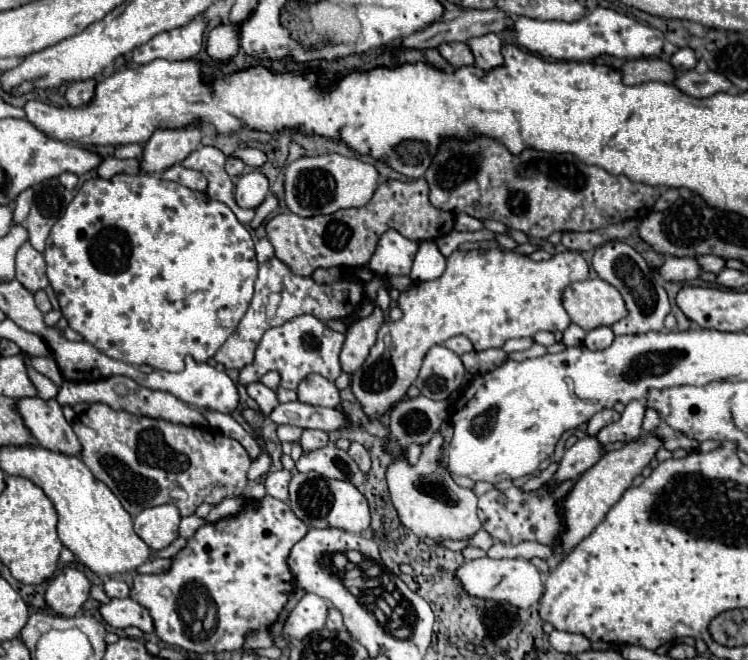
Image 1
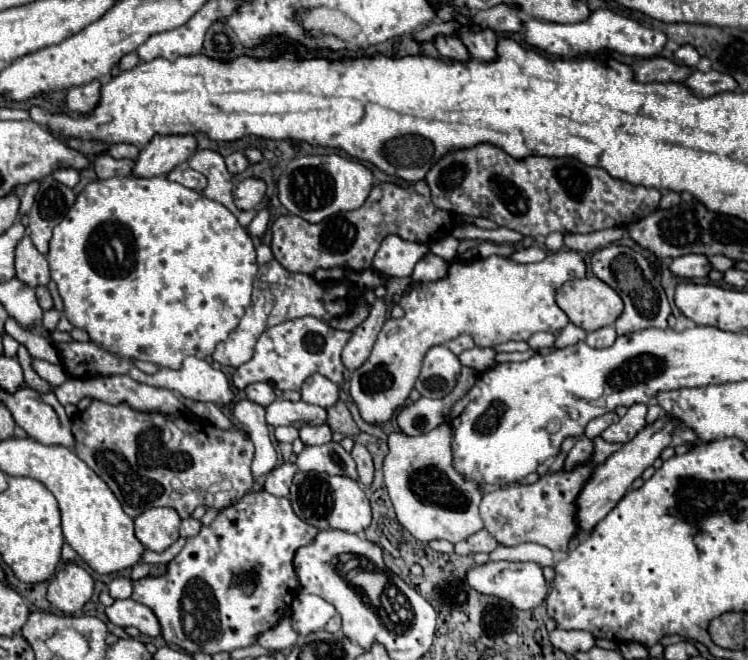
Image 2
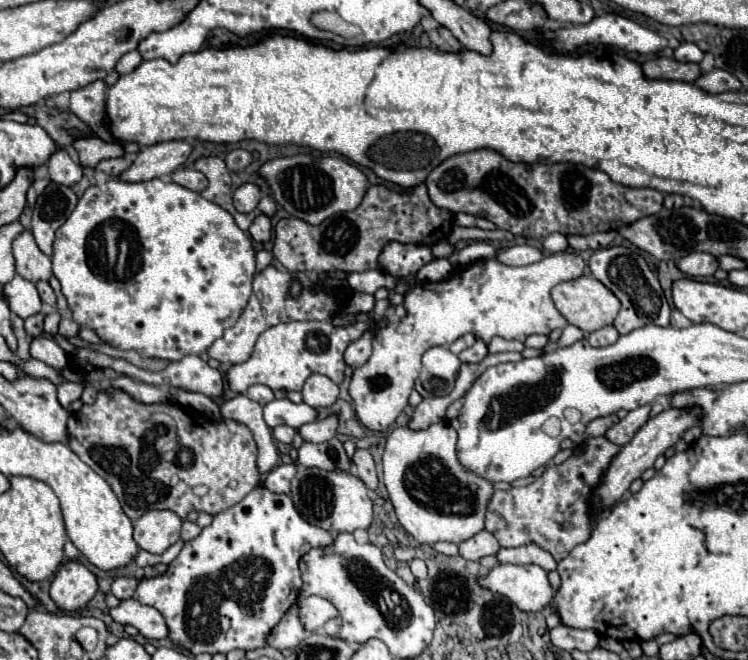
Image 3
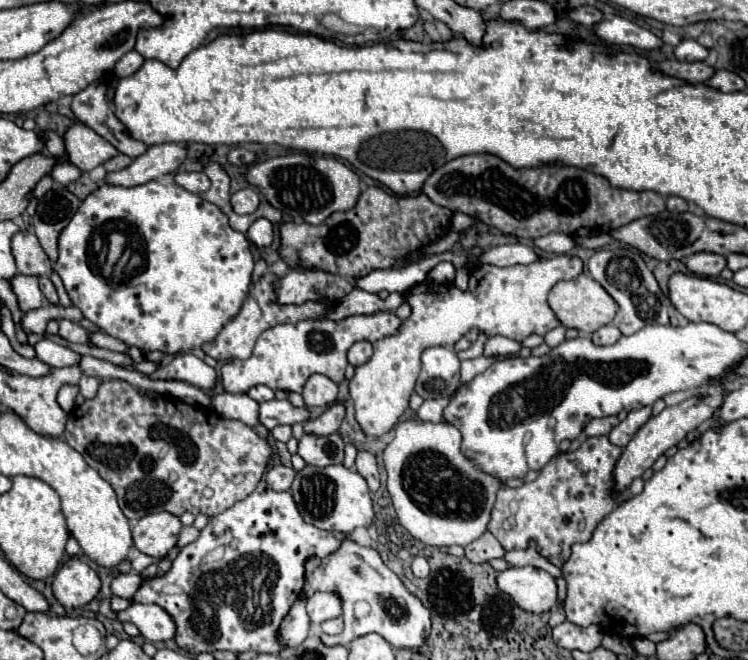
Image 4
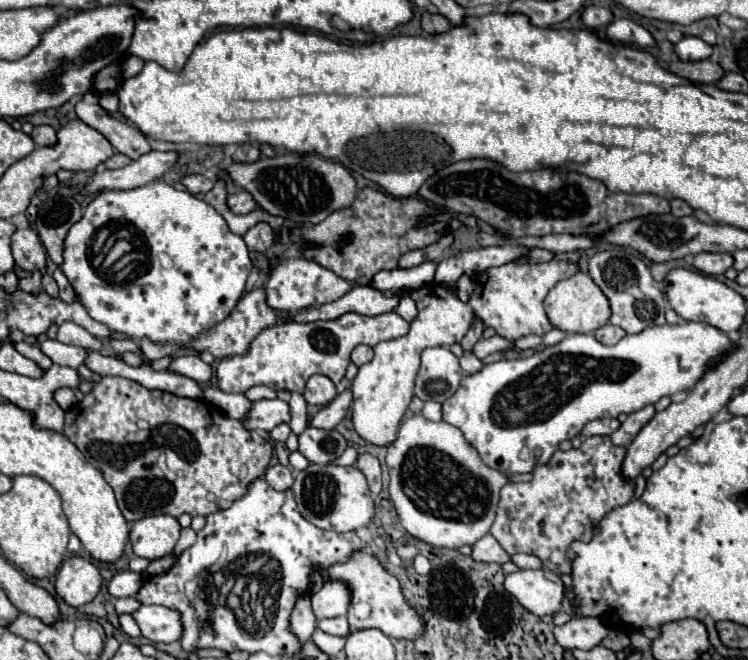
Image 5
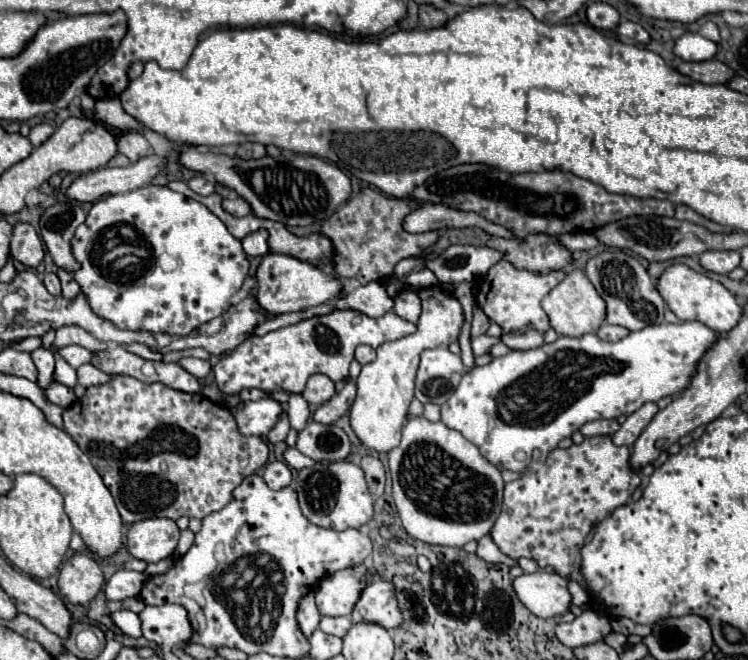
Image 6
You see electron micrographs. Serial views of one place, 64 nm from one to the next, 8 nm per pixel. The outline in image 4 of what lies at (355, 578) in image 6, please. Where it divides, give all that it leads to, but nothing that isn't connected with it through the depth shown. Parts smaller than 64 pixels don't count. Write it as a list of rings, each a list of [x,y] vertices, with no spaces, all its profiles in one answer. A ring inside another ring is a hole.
[[[316,592],[314,596],[306,598],[306,612],[312,624],[322,624],[342,614],[342,602],[330,592]]]

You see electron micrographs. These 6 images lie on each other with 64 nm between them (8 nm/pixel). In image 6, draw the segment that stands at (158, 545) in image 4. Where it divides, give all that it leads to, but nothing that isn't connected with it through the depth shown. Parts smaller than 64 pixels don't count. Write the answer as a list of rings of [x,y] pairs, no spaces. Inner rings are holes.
[[[170,518],[134,522],[128,530],[128,552],[144,562],[158,562],[174,554],[180,530]]]

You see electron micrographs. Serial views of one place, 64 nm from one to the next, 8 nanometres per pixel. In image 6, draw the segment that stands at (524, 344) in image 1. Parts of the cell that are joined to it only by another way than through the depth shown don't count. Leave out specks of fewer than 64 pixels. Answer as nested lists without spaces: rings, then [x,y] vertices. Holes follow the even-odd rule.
[[[480,336],[476,340],[472,340],[472,350],[474,350],[474,356],[484,356],[490,352],[490,348],[494,344],[498,344],[500,338],[490,338],[490,336]]]

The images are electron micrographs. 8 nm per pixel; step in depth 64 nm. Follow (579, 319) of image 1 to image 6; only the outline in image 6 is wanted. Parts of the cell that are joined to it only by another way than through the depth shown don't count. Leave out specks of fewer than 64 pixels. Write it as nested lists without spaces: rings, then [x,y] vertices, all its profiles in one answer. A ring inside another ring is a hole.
[[[572,270],[556,288],[552,288],[542,300],[542,308],[550,318],[550,326],[562,336],[584,336],[598,330],[606,320],[606,302],[582,270]]]

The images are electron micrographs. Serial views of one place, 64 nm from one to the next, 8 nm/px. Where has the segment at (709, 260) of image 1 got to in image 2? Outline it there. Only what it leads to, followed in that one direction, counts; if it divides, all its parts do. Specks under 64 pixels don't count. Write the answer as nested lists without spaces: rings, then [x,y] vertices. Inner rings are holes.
[[[710,256],[708,258],[708,262],[710,262],[710,266],[714,268],[714,270],[718,270],[718,272],[726,272],[728,268],[732,268],[732,260],[730,258],[726,258],[726,256]]]

